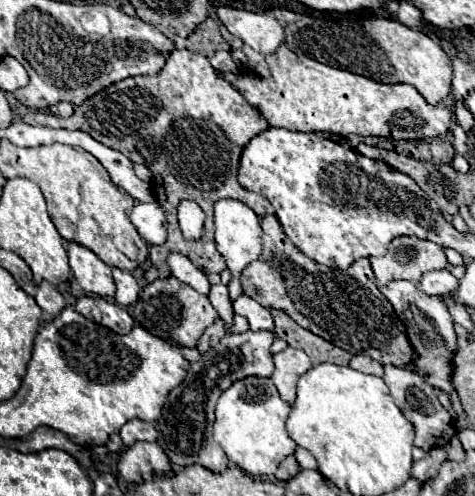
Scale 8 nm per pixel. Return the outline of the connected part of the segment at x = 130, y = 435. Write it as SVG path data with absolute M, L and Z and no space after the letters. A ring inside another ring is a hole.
M133 419L133 421L127 421L123 427L121 427L121 439L123 443L129 447L133 445L135 441L157 441L157 429L153 423L147 423L147 421L141 421L141 419Z

